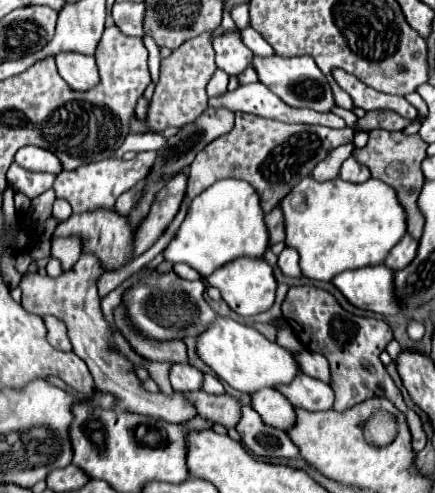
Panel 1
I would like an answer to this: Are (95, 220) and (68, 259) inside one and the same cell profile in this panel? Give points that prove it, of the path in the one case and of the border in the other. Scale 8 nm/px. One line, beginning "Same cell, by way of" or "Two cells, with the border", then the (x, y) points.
Two cells, with the border (51, 240), (59, 239), (60, 237), (69, 237), (70, 235), (80, 235), (80, 237), (82, 237), (82, 239), (84, 240), (84, 253)

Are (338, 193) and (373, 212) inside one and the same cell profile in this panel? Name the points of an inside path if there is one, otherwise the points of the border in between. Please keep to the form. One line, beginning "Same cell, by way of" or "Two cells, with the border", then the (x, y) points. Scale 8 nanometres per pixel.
Same cell, by way of (362, 195)

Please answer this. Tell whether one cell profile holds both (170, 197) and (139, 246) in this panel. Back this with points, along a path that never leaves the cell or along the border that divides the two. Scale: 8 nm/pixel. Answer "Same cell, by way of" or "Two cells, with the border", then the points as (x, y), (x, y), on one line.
Same cell, by way of (161, 224)

